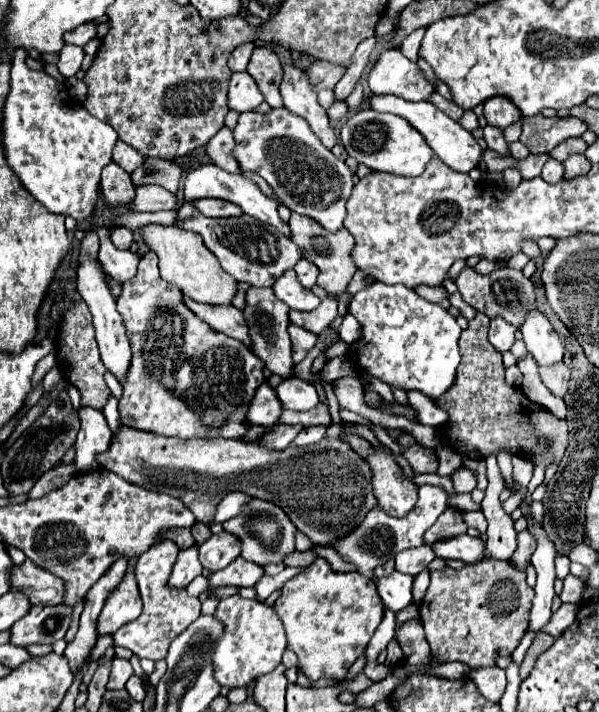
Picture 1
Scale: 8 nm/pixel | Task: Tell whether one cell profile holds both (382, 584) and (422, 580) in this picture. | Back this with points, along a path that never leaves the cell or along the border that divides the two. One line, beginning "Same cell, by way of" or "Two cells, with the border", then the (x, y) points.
Two cells, with the border (414, 576), (414, 584), (412, 589), (414, 601)

